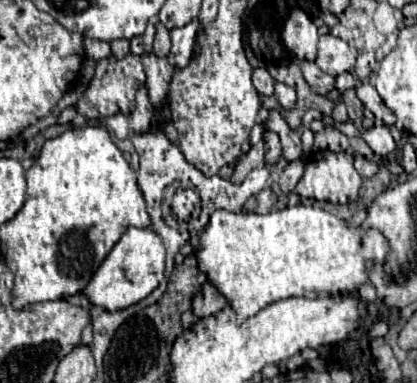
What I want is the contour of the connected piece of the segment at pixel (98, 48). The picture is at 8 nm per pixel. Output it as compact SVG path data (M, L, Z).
M84 38L84 50L86 50L86 56L96 60L96 62L106 58L106 56L110 56L110 44L108 42L100 42L100 40Z

